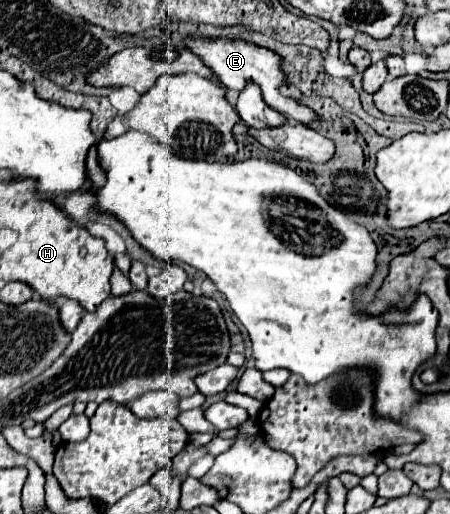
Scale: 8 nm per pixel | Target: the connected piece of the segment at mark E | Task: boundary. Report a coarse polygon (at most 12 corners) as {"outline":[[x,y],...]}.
{"outline":[[242,38],[188,46],[222,86],[260,86],[266,104],[302,124],[318,122],[308,106],[280,90],[282,58]]}

